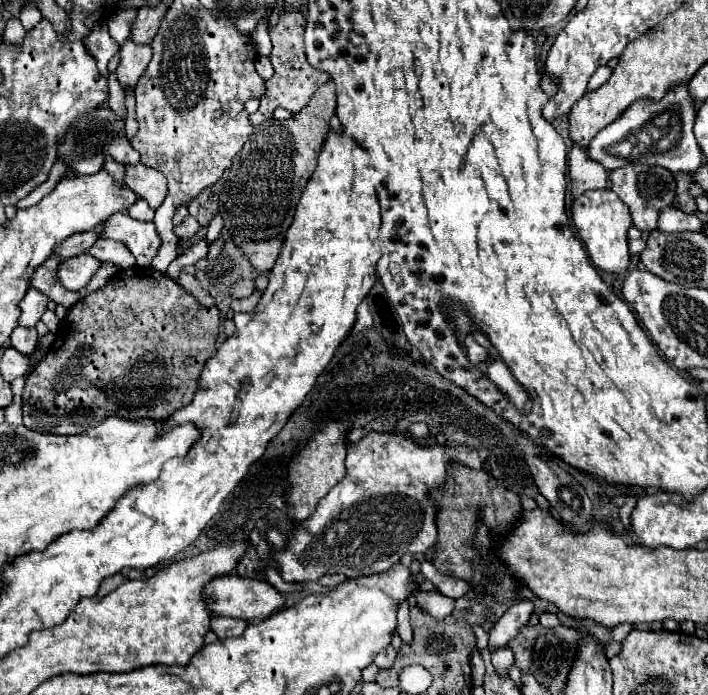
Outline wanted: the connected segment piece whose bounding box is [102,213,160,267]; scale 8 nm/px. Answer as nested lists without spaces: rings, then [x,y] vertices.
[[[116,213],[108,219],[102,237],[122,241],[140,267],[148,267],[160,249],[160,233],[154,223],[140,223],[128,213]]]

